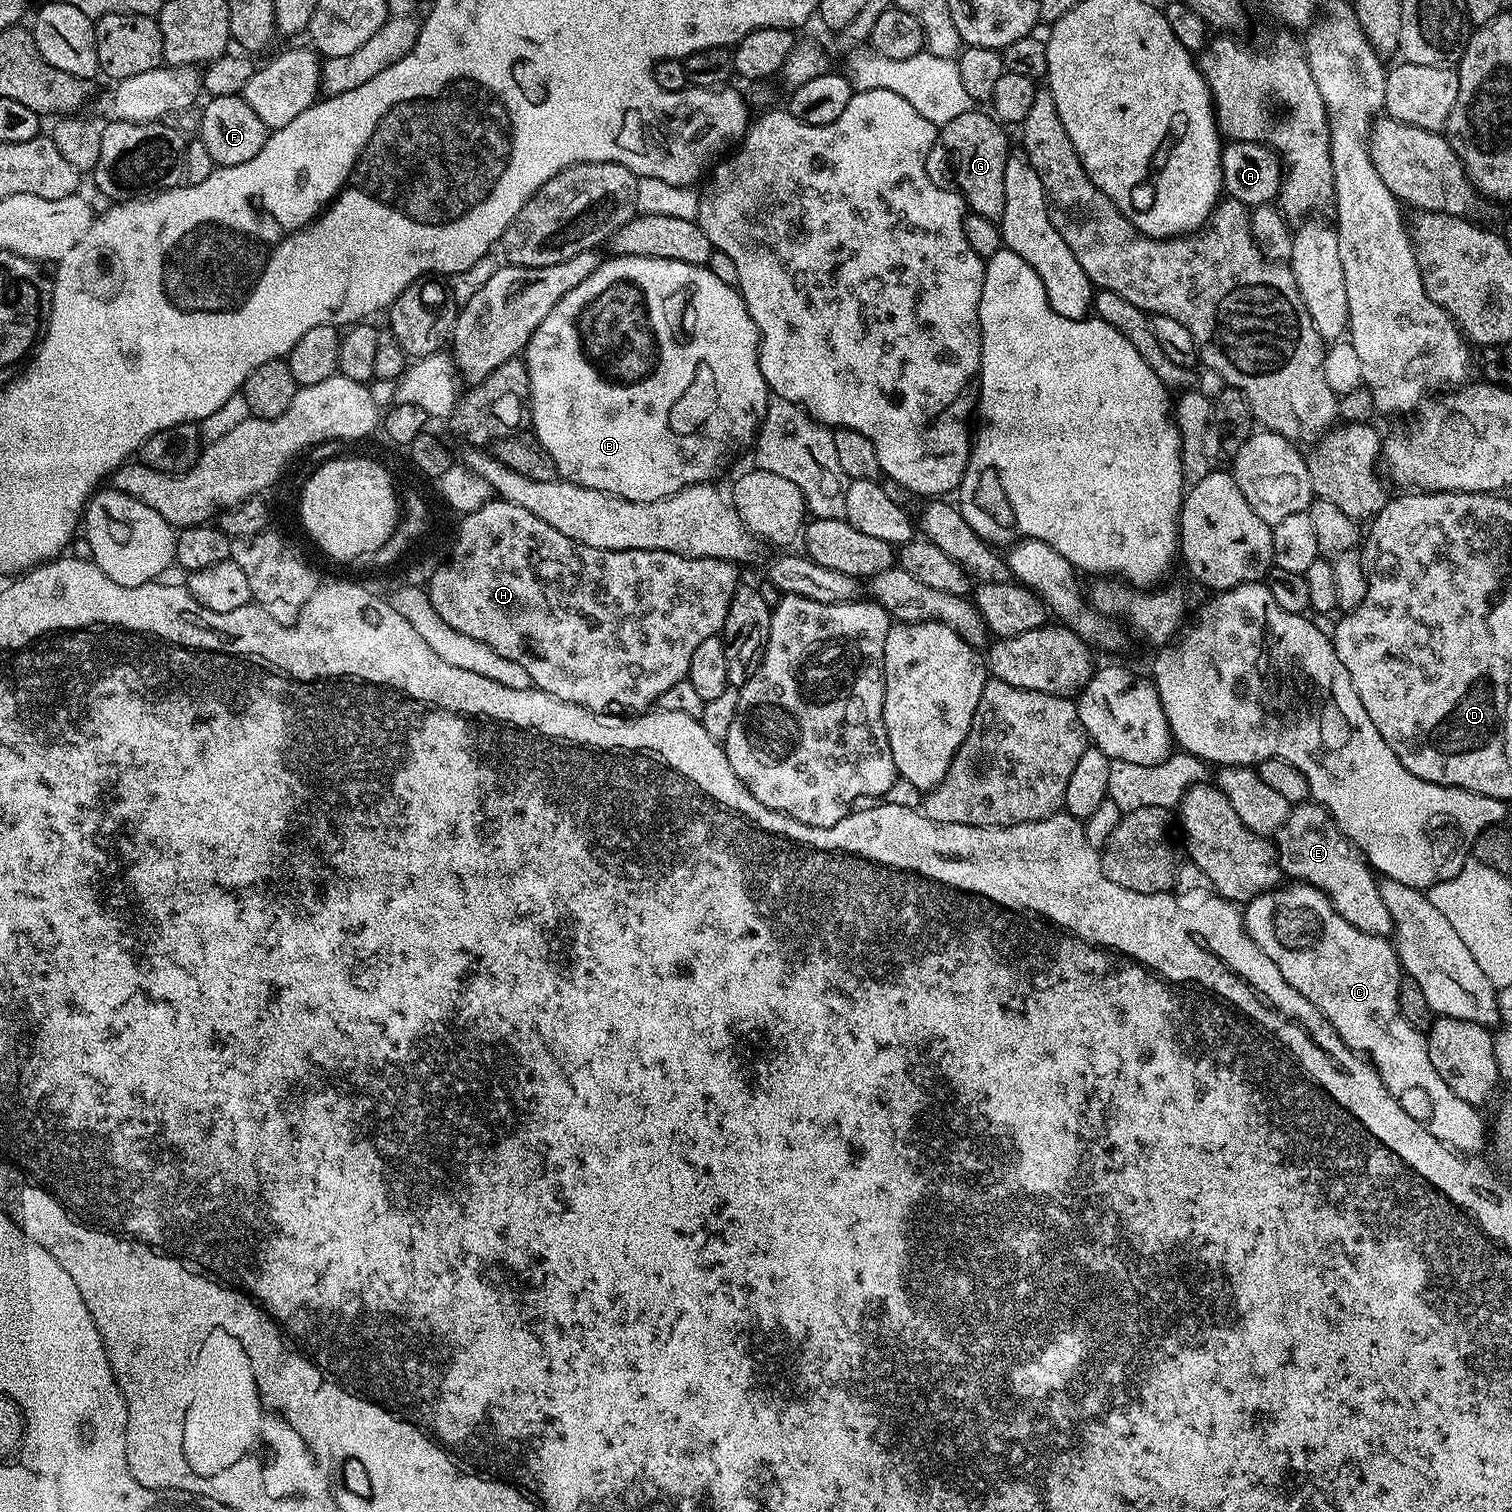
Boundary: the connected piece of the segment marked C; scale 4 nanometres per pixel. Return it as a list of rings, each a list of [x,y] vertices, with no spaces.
[[[1303,882],[1286,884],[1258,894],[1242,908],[1244,929],[1250,938],[1254,938],[1264,958],[1282,970],[1282,978],[1286,978],[1286,982],[1290,982],[1290,986],[1294,986],[1302,998],[1310,1001],[1325,1016],[1352,1052],[1360,1053],[1375,1066],[1376,1073],[1402,1107],[1406,1104],[1448,1104],[1454,1091],[1450,1090],[1430,1062],[1427,1035],[1410,1026],[1410,1022],[1406,1022],[1400,1013],[1398,986],[1402,969],[1389,937],[1363,932],[1358,930],[1358,926],[1346,922],[1342,914],[1333,910],[1327,893],[1315,885]]]

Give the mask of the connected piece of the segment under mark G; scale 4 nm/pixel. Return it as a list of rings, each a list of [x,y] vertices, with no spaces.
[[[970,110],[942,126],[942,144],[956,155],[956,180],[967,207],[982,218],[999,221],[1006,210],[1006,158],[1010,151],[1005,125],[987,111]]]

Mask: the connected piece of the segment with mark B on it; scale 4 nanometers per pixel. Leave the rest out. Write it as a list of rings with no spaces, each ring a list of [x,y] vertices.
[[[612,256],[605,259],[570,294],[566,294],[542,318],[538,330],[530,338],[522,353],[524,365],[528,367],[530,378],[530,428],[546,446],[546,454],[554,458],[554,466],[559,479],[572,484],[602,490],[630,502],[658,502],[667,496],[678,494],[691,484],[707,484],[715,481],[716,475],[743,450],[755,441],[760,424],[768,409],[770,389],[760,369],[760,332],[754,318],[750,318],[746,302],[733,285],[714,278],[707,266],[691,264],[681,260],[666,258],[646,258],[645,256]]]

